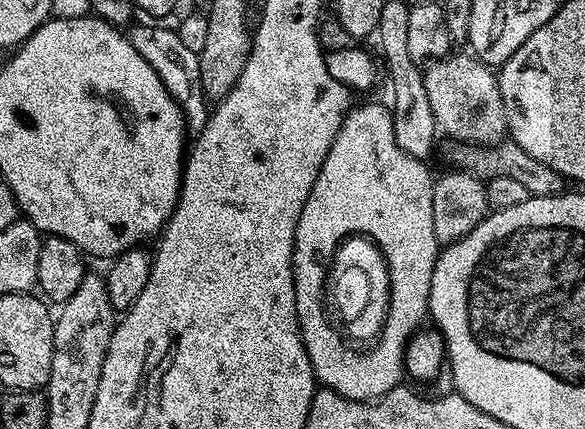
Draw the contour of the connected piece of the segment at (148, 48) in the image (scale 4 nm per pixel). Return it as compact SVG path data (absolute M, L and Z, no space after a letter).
M137 26L130 27L129 42L132 51L138 53L140 59L152 66L161 78L162 84L170 92L170 96L180 104L184 113L184 123L190 133L203 132L209 115L209 104L203 93L200 80L199 53L193 53L181 43L177 37L177 30L165 26Z

